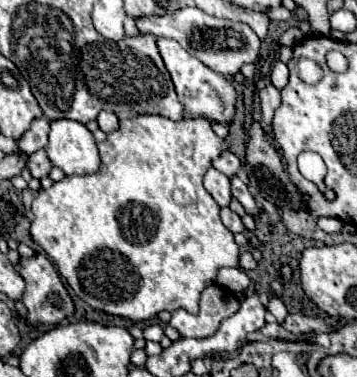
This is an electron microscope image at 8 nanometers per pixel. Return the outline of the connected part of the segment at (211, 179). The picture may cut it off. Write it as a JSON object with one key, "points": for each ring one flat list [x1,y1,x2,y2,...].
{"points":[[209,169,205,173,205,189,213,195,213,199,221,205,221,207,227,207,229,201,231,201,231,181,227,175,223,175,221,171,217,169]]}

